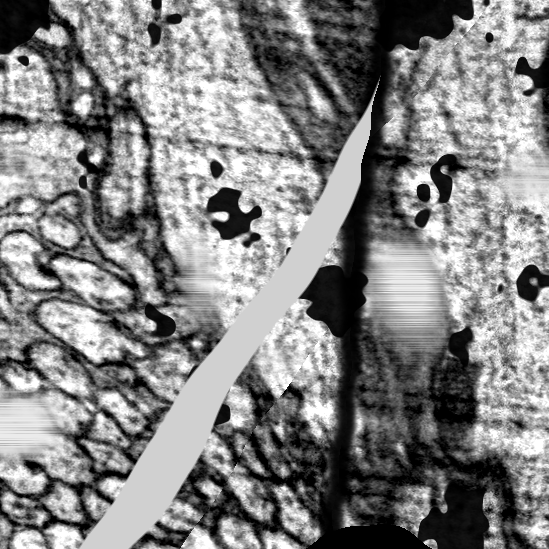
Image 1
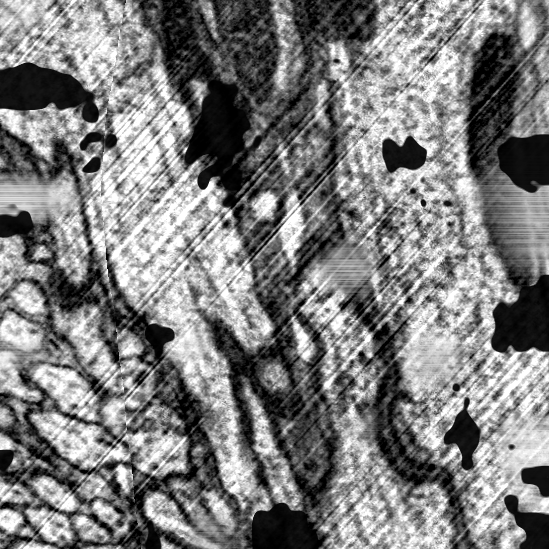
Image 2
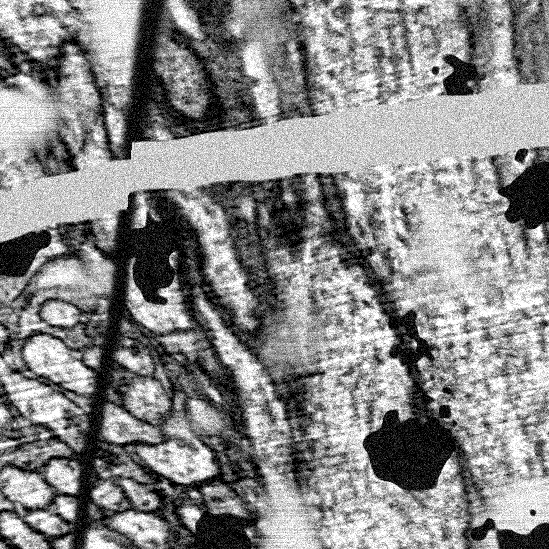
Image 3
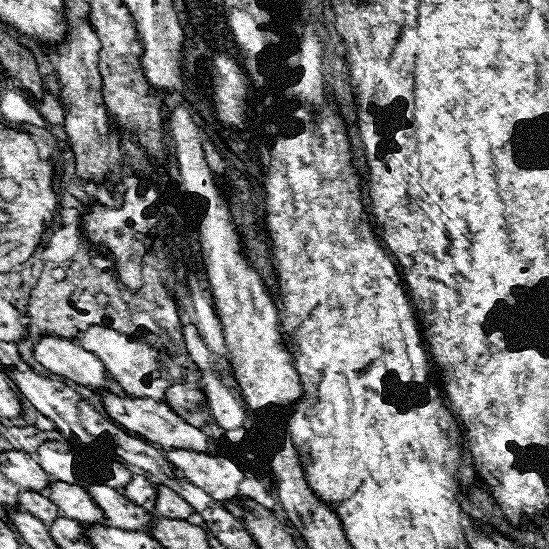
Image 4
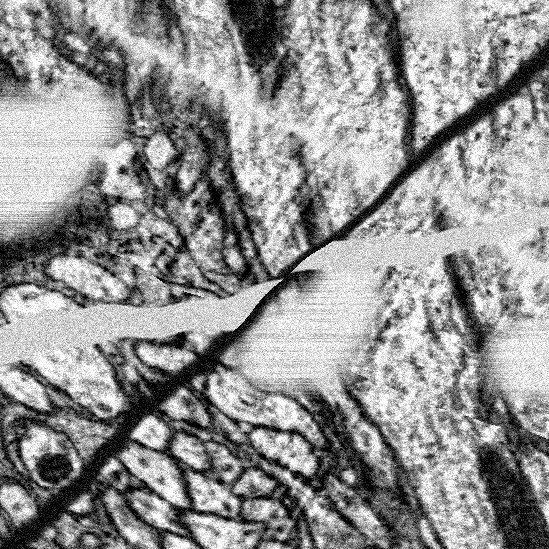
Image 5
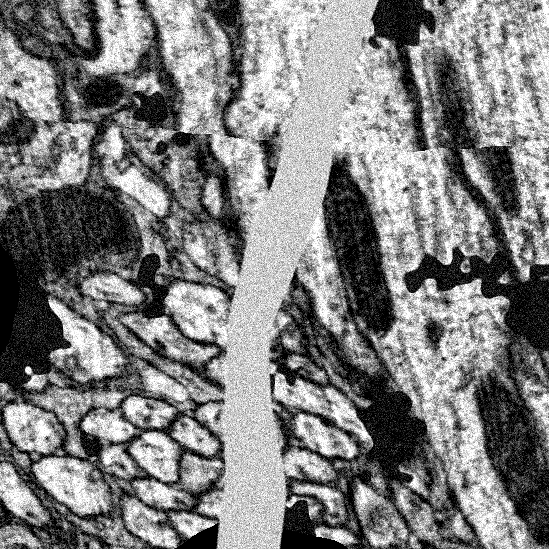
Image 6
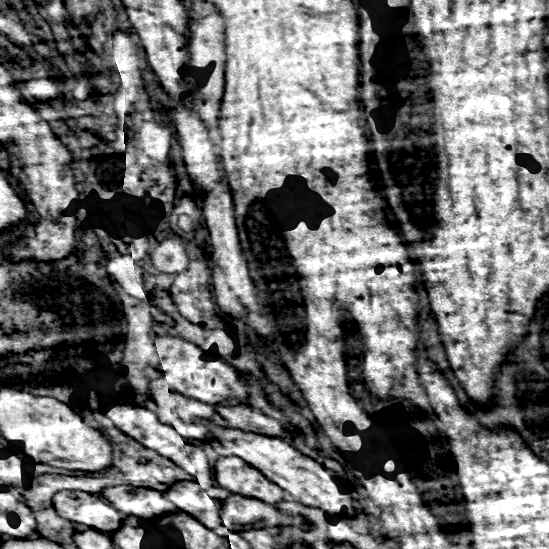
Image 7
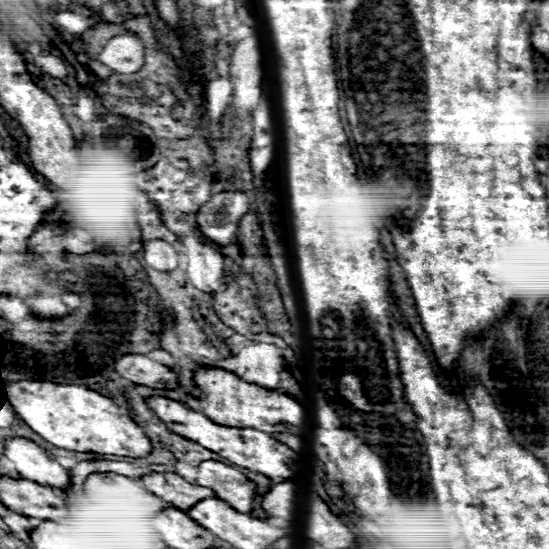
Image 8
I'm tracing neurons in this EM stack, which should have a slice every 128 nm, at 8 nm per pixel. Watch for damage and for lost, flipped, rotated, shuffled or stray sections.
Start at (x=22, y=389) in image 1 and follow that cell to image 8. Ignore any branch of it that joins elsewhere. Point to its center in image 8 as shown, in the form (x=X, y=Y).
(x=170, y=487)

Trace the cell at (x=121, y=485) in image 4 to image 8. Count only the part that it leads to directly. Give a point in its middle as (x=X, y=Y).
(x=250, y=536)

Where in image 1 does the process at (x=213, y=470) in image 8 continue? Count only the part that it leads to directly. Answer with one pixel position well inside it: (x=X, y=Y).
(x=105, y=430)

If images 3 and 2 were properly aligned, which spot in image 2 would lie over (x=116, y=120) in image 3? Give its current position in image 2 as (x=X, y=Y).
(x=93, y=181)

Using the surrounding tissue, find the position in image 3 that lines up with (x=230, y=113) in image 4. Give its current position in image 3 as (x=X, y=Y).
(x=175, y=86)

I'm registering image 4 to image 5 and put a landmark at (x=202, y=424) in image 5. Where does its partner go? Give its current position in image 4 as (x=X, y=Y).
(x=143, y=459)

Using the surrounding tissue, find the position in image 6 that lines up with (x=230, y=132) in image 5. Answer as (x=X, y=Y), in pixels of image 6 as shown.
(x=181, y=116)

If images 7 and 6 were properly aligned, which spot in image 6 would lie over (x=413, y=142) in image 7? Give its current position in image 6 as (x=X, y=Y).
(x=454, y=97)

